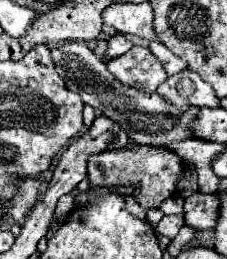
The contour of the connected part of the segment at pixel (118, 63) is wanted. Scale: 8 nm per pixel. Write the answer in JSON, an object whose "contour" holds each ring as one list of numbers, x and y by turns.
{"contour":[[135,46,123,56,107,60,109,72,127,86,143,92,155,92,157,86,167,78,161,62,149,52,149,48]]}

